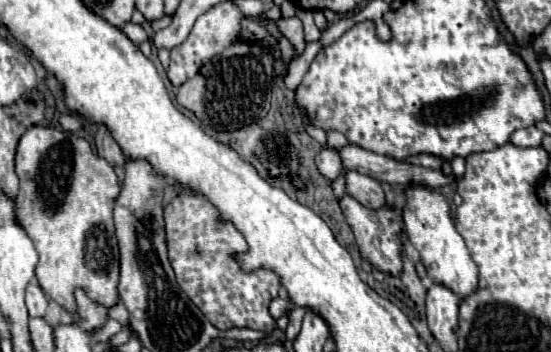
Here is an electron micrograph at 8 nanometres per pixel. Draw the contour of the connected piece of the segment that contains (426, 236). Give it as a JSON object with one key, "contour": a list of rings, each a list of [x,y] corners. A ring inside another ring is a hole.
{"contour":[[[411,186],[405,194],[407,194],[407,204],[403,210],[405,232],[421,256],[421,262],[427,270],[427,276],[435,284],[447,286],[461,300],[465,300],[469,294],[473,294],[477,290],[479,270],[477,270],[475,262],[471,260],[469,250],[467,250],[461,234],[457,232],[457,228],[449,216],[447,198],[435,190],[425,188],[425,186]]]}

